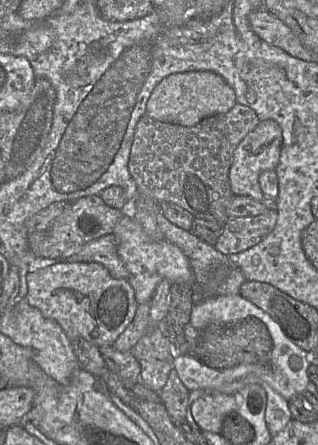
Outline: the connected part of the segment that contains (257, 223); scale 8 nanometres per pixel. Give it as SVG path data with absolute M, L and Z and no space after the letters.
M275 209L254 217L230 218L215 248L224 255L243 252L266 238L276 225L278 214Z

